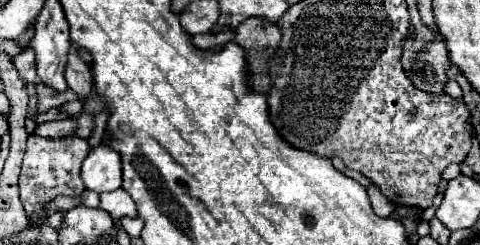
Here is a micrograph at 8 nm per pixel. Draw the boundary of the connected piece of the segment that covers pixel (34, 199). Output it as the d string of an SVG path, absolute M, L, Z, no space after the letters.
M30 136L26 144L26 154L19 176L19 194L24 210L34 216L42 216L42 206L48 204L54 196L74 196L84 190L80 178L80 162L88 154L90 146L86 140L68 136L68 138L40 138Z

